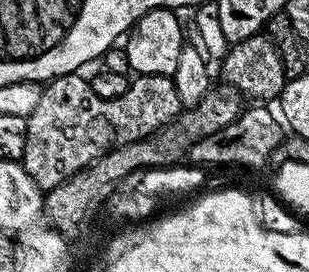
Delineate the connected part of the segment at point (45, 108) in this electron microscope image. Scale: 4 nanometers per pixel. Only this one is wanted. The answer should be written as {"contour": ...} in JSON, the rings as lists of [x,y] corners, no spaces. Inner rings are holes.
{"contour":[[[80,73],[64,74],[61,78],[54,78],[44,83],[39,104],[35,104],[35,112],[29,114],[27,124],[27,148],[23,165],[31,176],[31,180],[42,191],[54,190],[60,182],[66,182],[73,174],[79,173],[85,166],[128,142],[140,138],[149,138],[157,130],[163,129],[169,122],[175,121],[183,107],[179,100],[179,92],[175,92],[172,77],[167,74],[142,74],[130,81],[127,92],[115,100],[103,100],[95,96],[93,83],[88,77],[80,78]]]}

